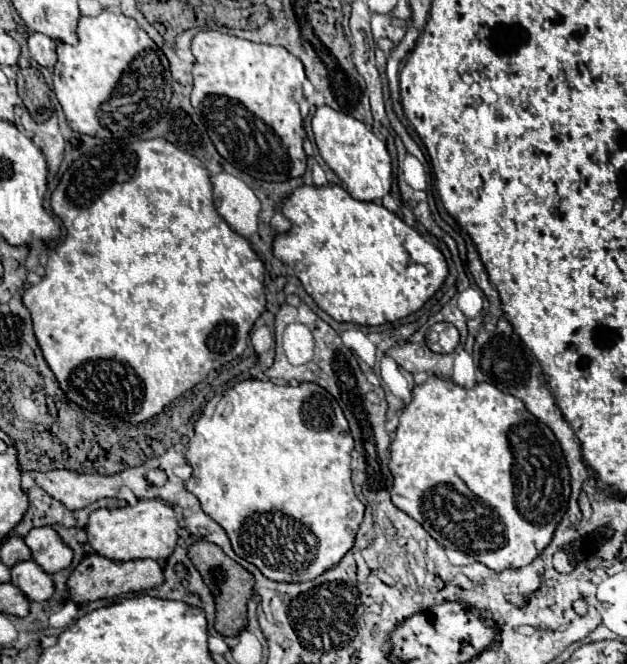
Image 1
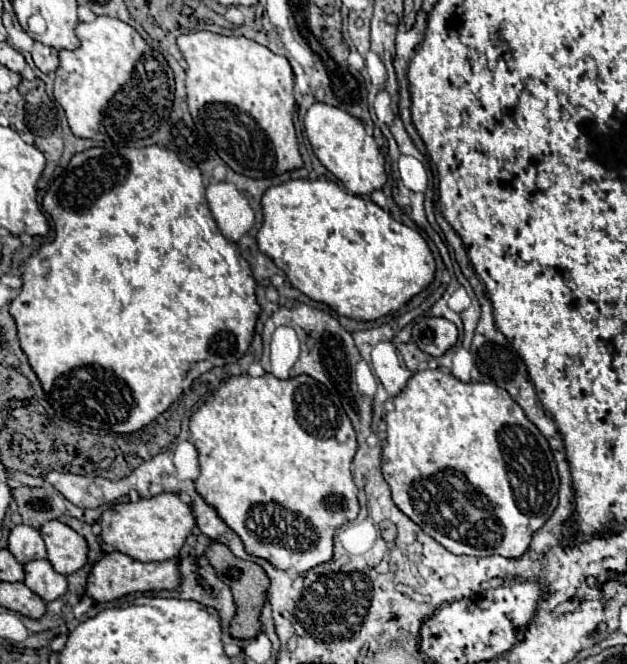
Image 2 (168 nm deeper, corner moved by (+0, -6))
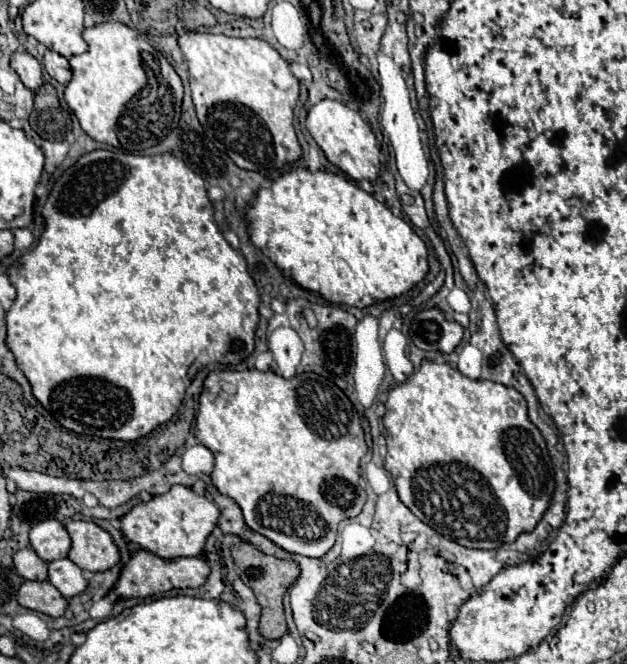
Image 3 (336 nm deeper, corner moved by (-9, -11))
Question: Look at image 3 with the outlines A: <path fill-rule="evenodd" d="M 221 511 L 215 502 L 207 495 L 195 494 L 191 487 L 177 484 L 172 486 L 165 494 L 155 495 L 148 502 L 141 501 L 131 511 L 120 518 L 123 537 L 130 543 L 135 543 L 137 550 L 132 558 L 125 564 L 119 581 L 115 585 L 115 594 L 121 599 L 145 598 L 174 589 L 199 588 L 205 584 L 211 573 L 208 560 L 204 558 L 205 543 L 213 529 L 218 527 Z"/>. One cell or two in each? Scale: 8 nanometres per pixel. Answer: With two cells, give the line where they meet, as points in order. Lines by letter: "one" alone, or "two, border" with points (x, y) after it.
A: two, border (137, 548), (153, 551), (163, 557), (202, 556)

